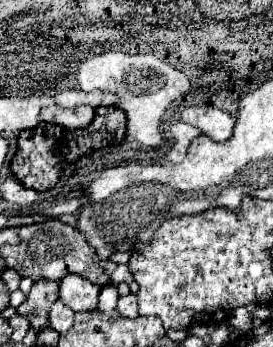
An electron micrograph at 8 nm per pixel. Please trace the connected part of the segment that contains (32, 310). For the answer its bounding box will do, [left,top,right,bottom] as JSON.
[17,279,59,331]

